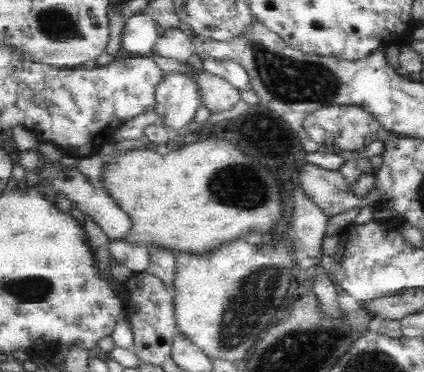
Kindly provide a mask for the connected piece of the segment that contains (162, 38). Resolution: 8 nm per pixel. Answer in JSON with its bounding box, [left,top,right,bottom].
[154,27,195,63]

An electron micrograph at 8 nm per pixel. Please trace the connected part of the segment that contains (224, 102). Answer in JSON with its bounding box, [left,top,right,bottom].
[198,70,241,113]

